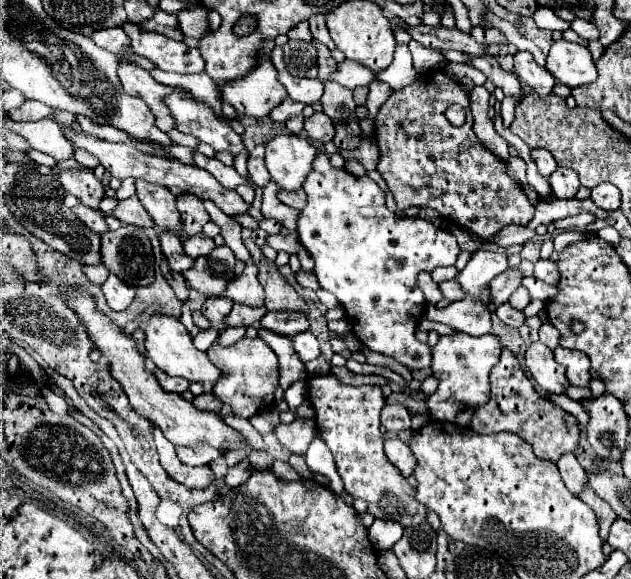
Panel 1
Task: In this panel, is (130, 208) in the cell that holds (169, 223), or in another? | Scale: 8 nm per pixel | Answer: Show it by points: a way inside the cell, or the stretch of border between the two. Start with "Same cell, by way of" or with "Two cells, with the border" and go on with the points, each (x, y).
Two cells, with the border (136, 194), (143, 207), (147, 210), (147, 213), (151, 216), (154, 227)

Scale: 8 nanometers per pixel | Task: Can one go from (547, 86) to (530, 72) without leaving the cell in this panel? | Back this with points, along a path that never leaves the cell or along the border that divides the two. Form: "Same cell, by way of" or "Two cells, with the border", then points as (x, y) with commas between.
Same cell, by way of (537, 79)

